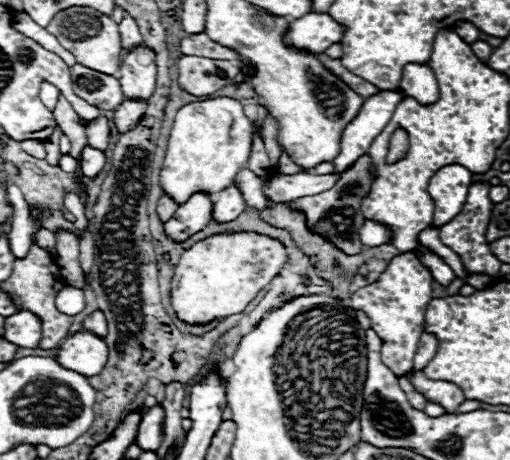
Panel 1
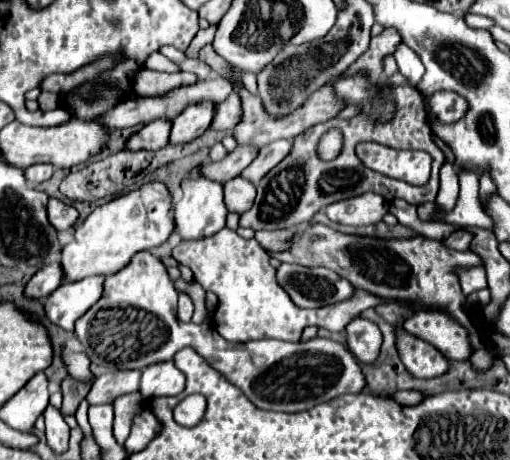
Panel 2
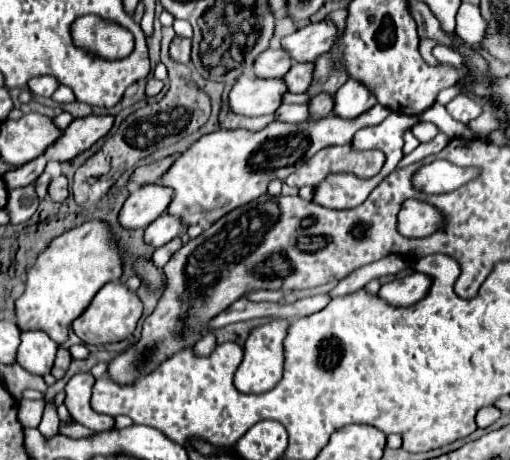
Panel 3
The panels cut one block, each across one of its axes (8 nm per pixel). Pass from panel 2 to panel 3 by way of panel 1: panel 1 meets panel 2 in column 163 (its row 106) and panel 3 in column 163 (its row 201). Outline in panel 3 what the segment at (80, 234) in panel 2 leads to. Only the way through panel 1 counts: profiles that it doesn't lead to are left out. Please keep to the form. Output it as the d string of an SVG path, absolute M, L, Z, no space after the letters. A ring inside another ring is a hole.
M382 104L372 106L368 112L360 114L354 120L342 120L336 116L328 116L326 120L318 120L318 124L300 122L300 138L298 124L286 122L270 122L260 132L250 130L216 130L198 138L180 158L168 168L168 172L160 178L160 184L172 188L172 202L168 206L168 214L176 216L184 222L184 226L194 226L200 220L214 224L228 212L238 206L244 206L258 196L266 194L266 186L270 180L280 178L286 180L292 172L296 172L314 152L326 148L328 144L348 144L356 130L366 126L380 124L390 114Z

